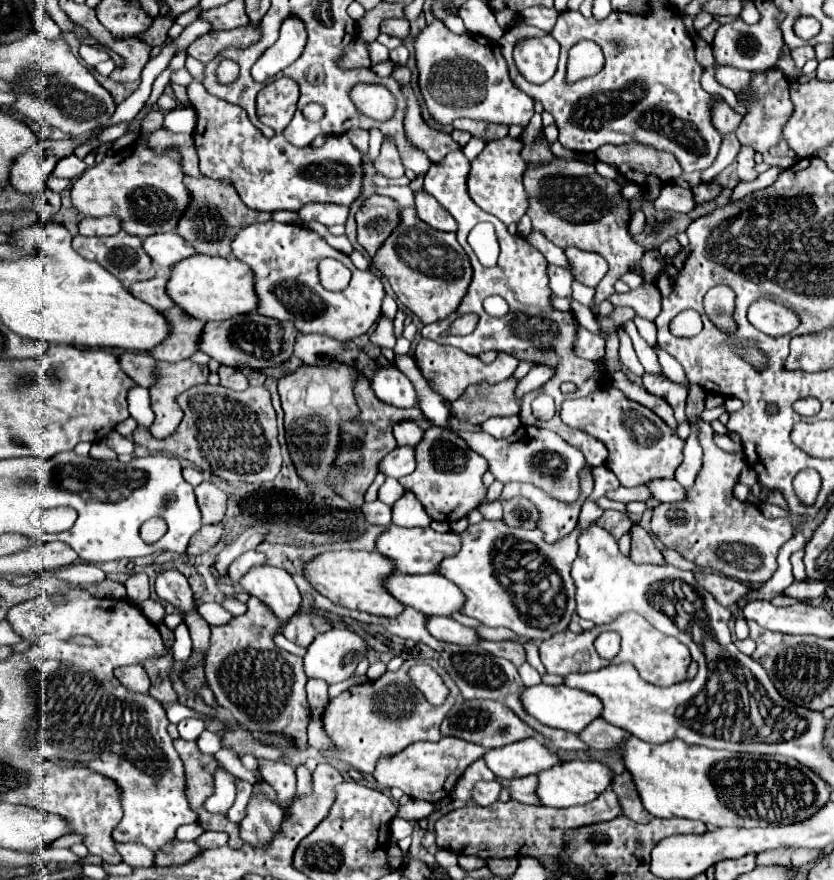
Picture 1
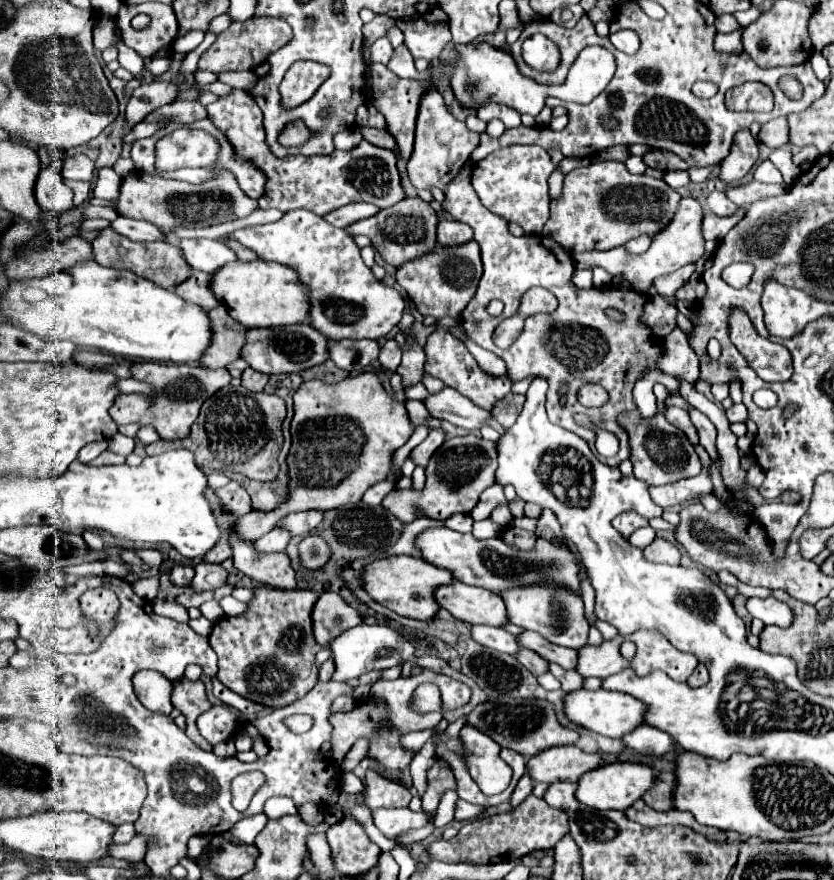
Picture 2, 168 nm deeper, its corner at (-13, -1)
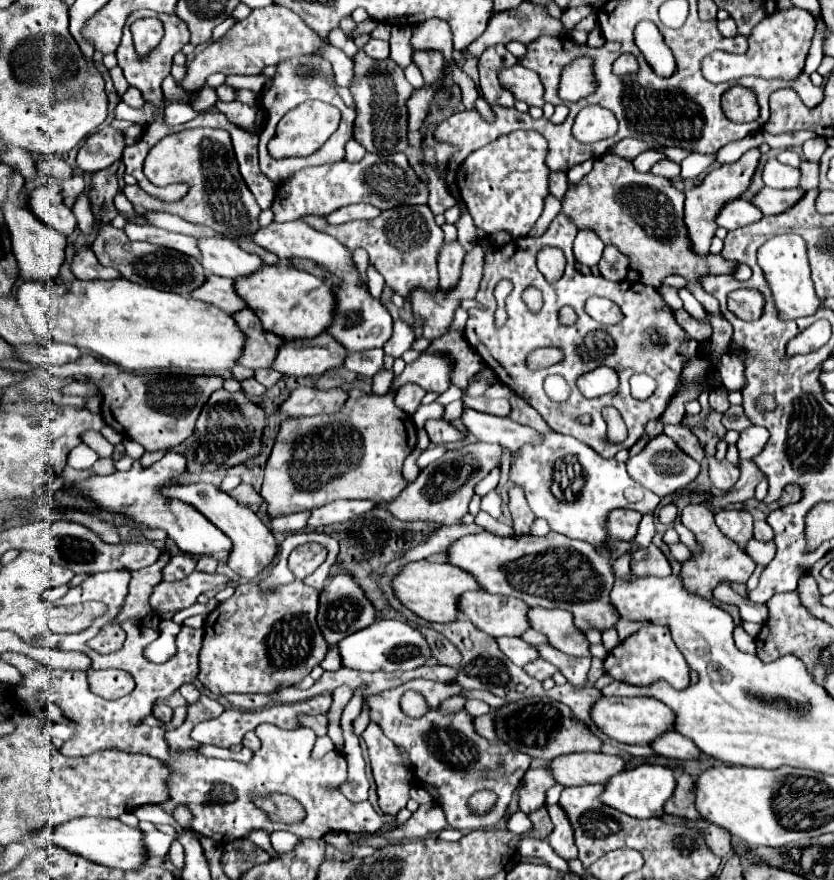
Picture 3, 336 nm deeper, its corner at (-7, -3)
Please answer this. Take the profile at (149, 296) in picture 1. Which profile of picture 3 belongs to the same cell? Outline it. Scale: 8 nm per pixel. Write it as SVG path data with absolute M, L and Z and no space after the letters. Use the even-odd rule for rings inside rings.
M209 275L207 281L191 293L191 297L205 301L205 303L211 303L211 305L217 305L219 309L223 309L227 313L235 313L235 311L245 309L247 303L243 303L243 299L237 295L233 285L235 285L233 279Z

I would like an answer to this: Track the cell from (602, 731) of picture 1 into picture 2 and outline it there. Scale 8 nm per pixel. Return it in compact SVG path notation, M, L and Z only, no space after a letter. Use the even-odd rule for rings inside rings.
M641 725L641 729L633 729L633 733L629 733L629 737L621 737L621 741L627 749L633 749L641 755L663 755L675 751L673 739L665 731L659 731L649 725Z

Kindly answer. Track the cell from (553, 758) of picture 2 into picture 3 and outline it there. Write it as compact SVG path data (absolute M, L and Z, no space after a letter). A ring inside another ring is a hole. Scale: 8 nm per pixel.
M571 753L551 763L553 777L565 787L607 783L613 775L625 771L625 759L607 753Z

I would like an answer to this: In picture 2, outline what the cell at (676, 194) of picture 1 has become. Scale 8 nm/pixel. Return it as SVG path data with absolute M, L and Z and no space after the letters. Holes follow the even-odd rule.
M721 191L709 193L709 195L707 195L707 205L709 205L709 209L711 209L715 215L719 215L719 217L733 215L735 209L737 209L737 205L731 203L731 201L725 197L725 193L721 193Z

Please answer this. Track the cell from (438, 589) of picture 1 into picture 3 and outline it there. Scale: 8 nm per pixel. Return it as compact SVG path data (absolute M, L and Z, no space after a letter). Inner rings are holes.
M469 591L461 597L459 607L475 627L491 637L521 637L527 629L531 629L527 619L529 605L515 597L491 595L487 591Z

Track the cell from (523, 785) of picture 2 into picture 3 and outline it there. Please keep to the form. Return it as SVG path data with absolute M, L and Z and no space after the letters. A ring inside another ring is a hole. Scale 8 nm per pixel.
M537 767L529 769L525 775L525 785L519 793L519 807L523 813L537 811L539 807L545 807L547 789L555 785L555 779L551 775L549 767Z

